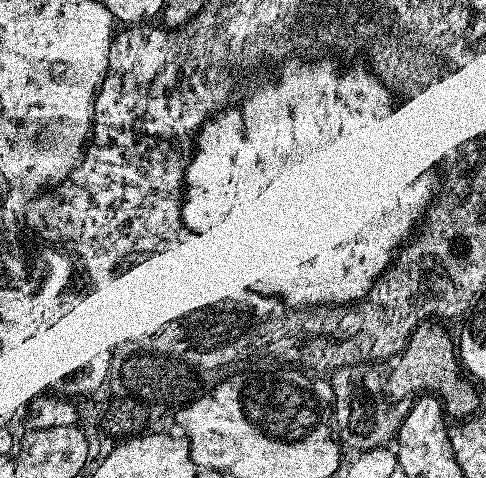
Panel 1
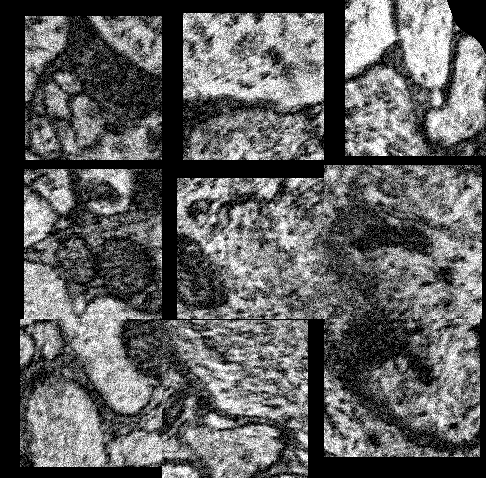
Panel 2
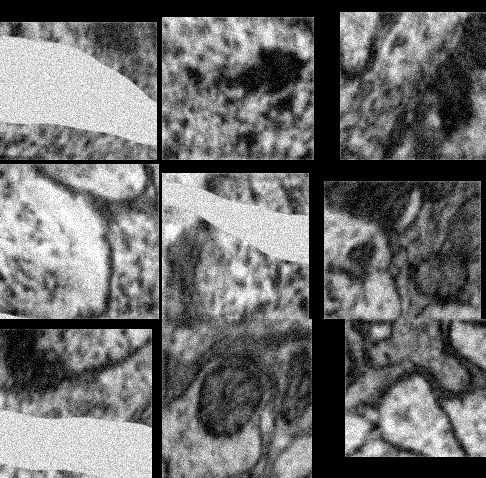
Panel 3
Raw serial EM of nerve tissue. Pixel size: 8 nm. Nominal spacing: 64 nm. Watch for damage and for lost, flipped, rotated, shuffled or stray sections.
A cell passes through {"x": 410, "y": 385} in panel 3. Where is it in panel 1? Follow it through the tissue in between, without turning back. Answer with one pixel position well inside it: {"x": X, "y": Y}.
{"x": 425, "y": 451}

